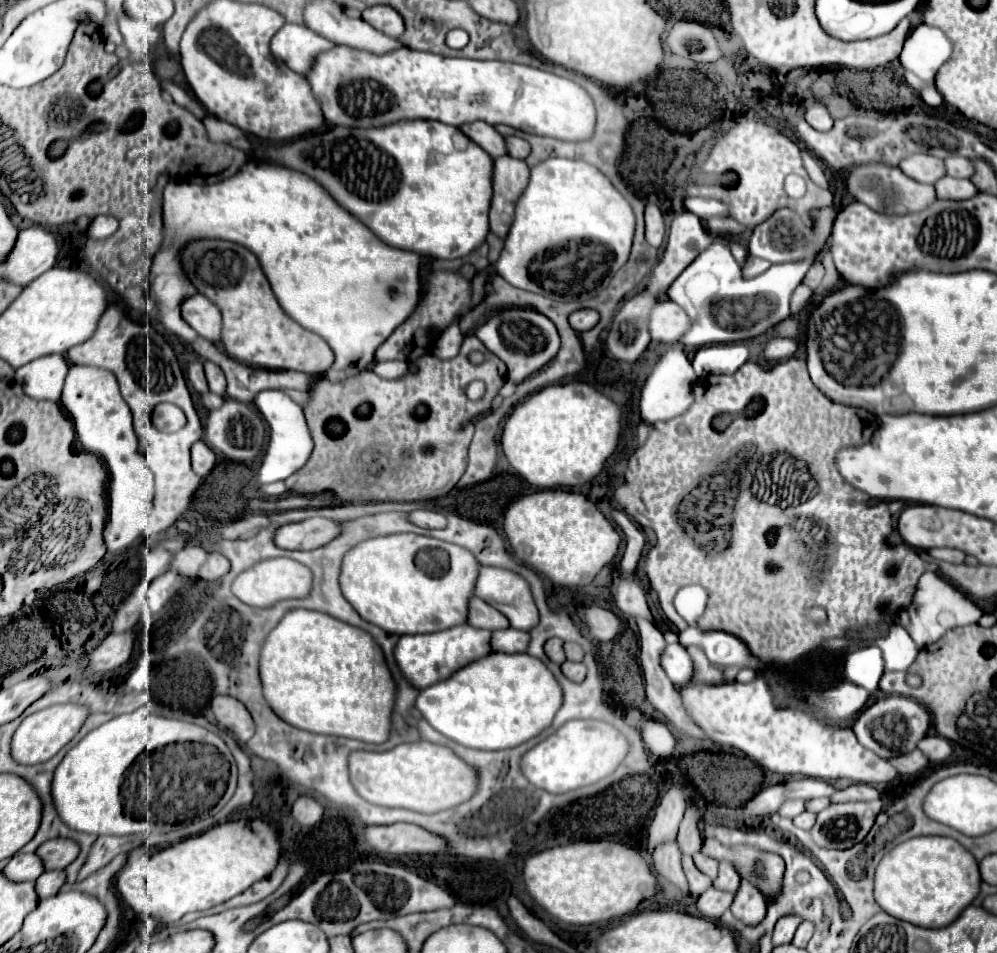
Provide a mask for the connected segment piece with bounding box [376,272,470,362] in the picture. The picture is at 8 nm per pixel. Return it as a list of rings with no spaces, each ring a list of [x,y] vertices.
[[[432,272],[428,276],[428,288],[420,300],[414,314],[400,324],[392,336],[376,350],[376,362],[380,360],[406,360],[412,362],[418,356],[424,356],[432,350],[430,334],[434,328],[446,328],[458,314],[464,314],[470,302],[470,282],[464,280],[458,272]]]

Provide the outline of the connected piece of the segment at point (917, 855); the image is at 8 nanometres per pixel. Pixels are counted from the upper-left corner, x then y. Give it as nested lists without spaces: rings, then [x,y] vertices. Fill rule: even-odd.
[[[922,836],[894,846],[878,864],[874,898],[878,906],[914,926],[944,928],[978,896],[980,872],[974,856],[952,838]]]

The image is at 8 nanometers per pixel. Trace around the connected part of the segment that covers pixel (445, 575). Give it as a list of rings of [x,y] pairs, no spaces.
[[[390,534],[364,540],[344,554],[340,590],[366,622],[398,636],[428,634],[466,622],[466,608],[472,596],[472,584],[476,582],[476,572],[478,562],[466,548],[420,534]]]

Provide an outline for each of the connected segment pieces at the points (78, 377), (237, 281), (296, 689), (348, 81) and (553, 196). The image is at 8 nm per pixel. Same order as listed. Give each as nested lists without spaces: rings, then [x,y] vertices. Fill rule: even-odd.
[[[70,366],[62,404],[74,420],[76,436],[86,452],[100,454],[108,466],[108,522],[104,526],[104,544],[108,552],[128,548],[148,526],[154,500],[154,473],[147,459],[138,452],[138,436],[132,424],[132,412],[120,396],[112,372],[92,366]]]
[[[192,240],[178,250],[178,258],[192,286],[218,306],[222,314],[220,342],[230,358],[254,368],[300,370],[314,376],[322,376],[332,366],[332,348],[284,314],[250,250],[226,240]]]
[[[290,610],[260,650],[262,694],[288,724],[314,732],[382,744],[388,740],[396,686],[372,636],[324,612]]]
[[[334,46],[318,54],[312,68],[306,74],[316,102],[322,108],[326,122],[350,126],[350,128],[372,128],[386,126],[398,120],[438,120],[450,126],[460,126],[474,120],[484,120],[492,126],[506,124],[522,132],[550,136],[558,140],[588,140],[594,132],[596,110],[588,92],[576,82],[544,72],[526,64],[502,62],[502,60],[468,60],[468,58],[446,58],[432,52],[410,50],[406,46],[386,52],[372,54],[350,46]]]
[[[548,158],[530,168],[530,180],[516,200],[516,214],[504,240],[494,270],[516,288],[542,294],[552,300],[592,298],[602,292],[618,268],[628,260],[634,238],[634,212],[628,200],[592,164],[570,158]]]

